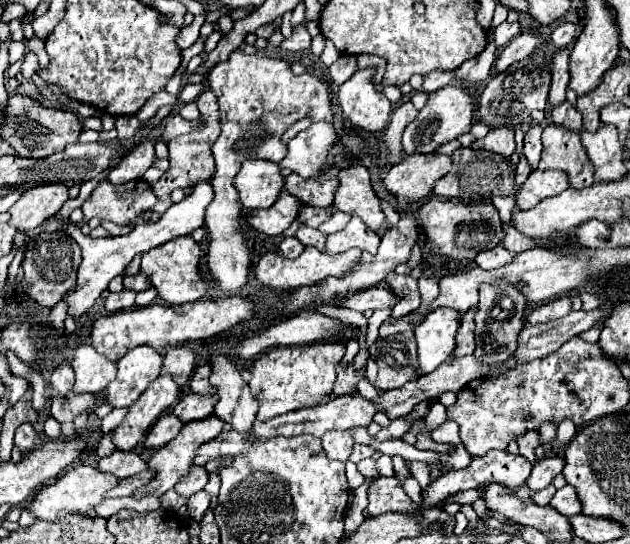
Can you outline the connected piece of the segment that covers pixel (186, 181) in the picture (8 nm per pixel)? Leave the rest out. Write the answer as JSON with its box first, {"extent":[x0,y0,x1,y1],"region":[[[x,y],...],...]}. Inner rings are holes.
{"extent":[152,122,220,212],"region":[[[214,122],[214,124],[206,124],[202,128],[194,128],[190,130],[190,134],[182,134],[182,136],[176,136],[168,142],[168,150],[170,150],[170,170],[154,184],[154,194],[158,196],[158,202],[152,210],[156,212],[166,212],[172,204],[170,200],[170,192],[176,190],[176,188],[190,188],[194,186],[196,182],[200,180],[208,180],[212,176],[212,170],[214,170],[214,156],[210,152],[210,146],[214,142],[214,138],[218,138],[220,134],[220,126]]]}

